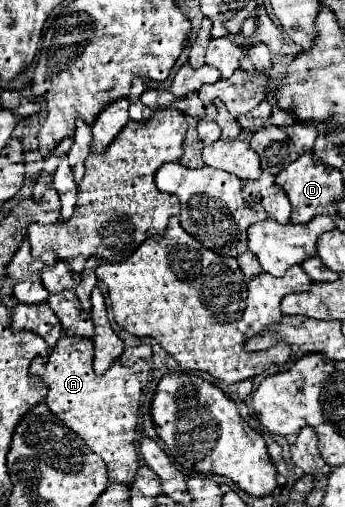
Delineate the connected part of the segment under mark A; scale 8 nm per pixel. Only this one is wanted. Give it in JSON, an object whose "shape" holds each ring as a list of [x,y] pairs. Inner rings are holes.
{"shape":[[[63,335],[57,345],[51,349],[51,353],[47,357],[37,357],[33,359],[35,365],[35,373],[43,379],[43,383],[49,389],[49,397],[45,399],[47,407],[69,427],[73,429],[85,443],[87,447],[97,453],[105,465],[107,465],[107,475],[109,481],[117,479],[119,483],[123,483],[125,475],[129,475],[129,471],[135,471],[135,467],[139,465],[139,457],[137,457],[137,409],[139,409],[139,399],[141,399],[141,391],[147,385],[147,375],[149,375],[149,365],[147,361],[139,359],[133,367],[125,367],[119,361],[113,361],[113,367],[109,367],[109,371],[105,371],[105,375],[95,375],[93,371],[93,341],[91,339],[77,339],[75,335]]]}

